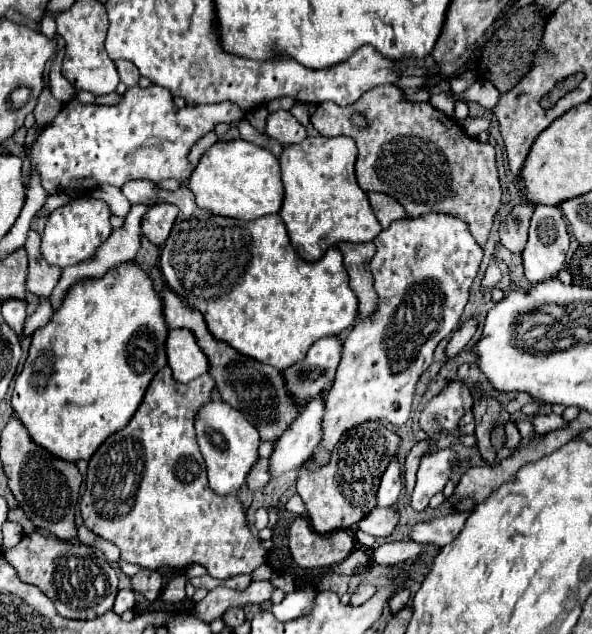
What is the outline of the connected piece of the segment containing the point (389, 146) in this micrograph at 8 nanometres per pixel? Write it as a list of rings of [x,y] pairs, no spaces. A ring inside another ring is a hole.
[[[377,86],[365,92],[347,110],[333,102],[323,102],[311,116],[311,124],[321,136],[351,136],[357,142],[357,182],[365,192],[393,196],[415,218],[427,212],[447,212],[463,218],[477,244],[485,244],[493,216],[501,204],[501,186],[495,166],[495,148],[481,144],[429,102],[409,102],[397,86]],[[361,112],[369,120],[367,130],[355,130],[349,116]]]

